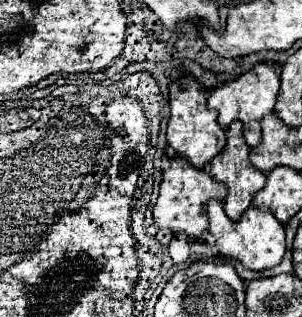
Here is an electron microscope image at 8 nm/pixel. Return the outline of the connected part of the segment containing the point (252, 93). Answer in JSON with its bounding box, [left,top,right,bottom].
[208,63,280,147]

